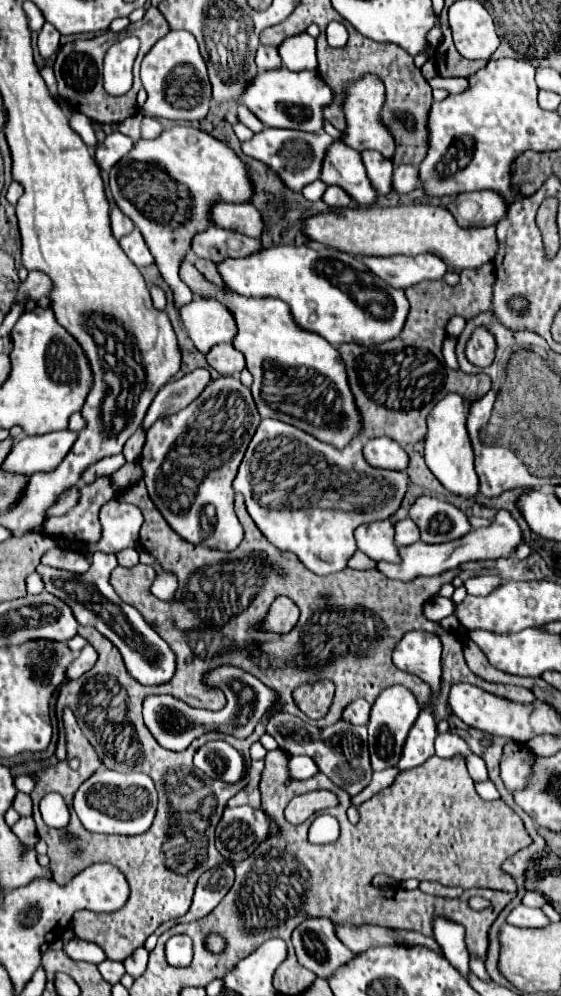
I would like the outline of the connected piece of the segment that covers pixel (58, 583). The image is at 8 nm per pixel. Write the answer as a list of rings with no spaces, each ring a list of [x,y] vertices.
[[[96,551],[92,557],[92,565],[86,573],[76,575],[70,571],[60,571],[60,569],[52,569],[48,565],[38,565],[36,573],[44,579],[46,583],[46,591],[56,595],[58,599],[62,599],[64,603],[68,603],[74,611],[74,617],[78,619],[80,625],[88,625],[98,629],[100,633],[104,633],[120,651],[126,669],[130,671],[130,675],[140,681],[142,685],[160,685],[172,679],[176,663],[174,663],[174,653],[167,643],[164,643],[158,633],[142,619],[142,615],[128,603],[124,603],[116,591],[112,589],[112,585],[108,583],[108,575],[112,573],[112,569],[116,567],[116,555],[112,553],[102,553]]]

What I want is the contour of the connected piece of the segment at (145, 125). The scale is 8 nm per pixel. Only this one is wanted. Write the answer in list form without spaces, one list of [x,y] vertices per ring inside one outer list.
[[[144,117],[144,121],[142,121],[142,137],[144,137],[144,139],[152,139],[152,137],[160,135],[162,129],[164,129],[164,127],[162,127],[162,123],[160,123],[158,119]]]

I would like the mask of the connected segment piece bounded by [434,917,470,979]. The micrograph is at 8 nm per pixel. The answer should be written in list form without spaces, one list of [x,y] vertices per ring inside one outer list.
[[[436,919],[434,921],[434,939],[440,943],[444,957],[464,975],[470,977],[470,957],[464,943],[464,927],[458,923],[452,923],[448,919]]]

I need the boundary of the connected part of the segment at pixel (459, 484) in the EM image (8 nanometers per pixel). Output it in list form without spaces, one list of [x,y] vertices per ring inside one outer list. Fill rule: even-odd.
[[[456,393],[446,395],[428,415],[428,435],[424,439],[426,465],[436,475],[436,479],[454,495],[474,497],[478,493],[478,475],[474,471],[472,443],[466,431],[464,399]]]

